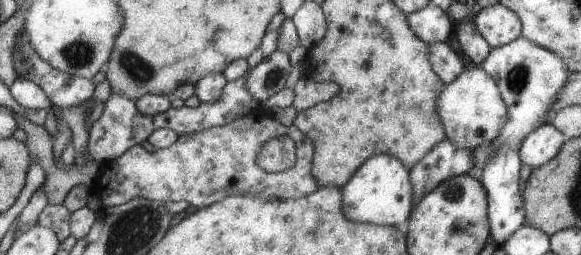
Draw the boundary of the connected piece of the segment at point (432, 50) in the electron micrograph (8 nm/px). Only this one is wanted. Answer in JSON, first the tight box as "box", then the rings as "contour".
{"box":[428,42,464,85],"contour":[[[435,42],[428,44],[428,60],[432,70],[446,85],[454,81],[464,71],[464,65],[460,57],[453,51],[447,42]]]}

